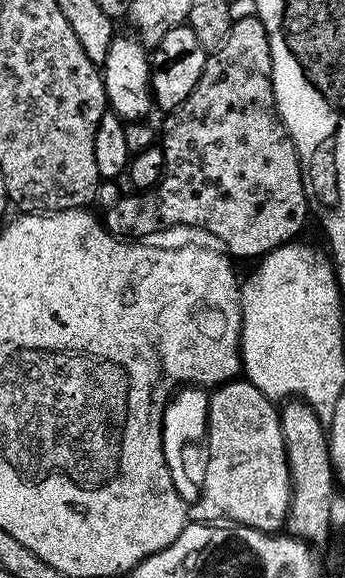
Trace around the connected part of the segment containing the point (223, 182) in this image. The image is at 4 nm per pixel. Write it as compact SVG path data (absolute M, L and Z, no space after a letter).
M258 16L251 18L236 17L229 28L229 36L225 36L225 44L221 48L210 51L205 60L205 72L201 72L201 80L197 80L197 85L193 87L193 92L177 104L164 118L163 130L161 126L161 145L165 156L165 168L163 169L163 179L154 188L146 192L124 193L122 198L117 200L117 204L105 210L105 225L107 231L117 235L124 240L143 240L146 234L151 234L162 222L168 222L171 226L200 226L203 230L208 230L222 249L228 255L239 258L251 258L258 260L271 250L276 250L278 246L298 239L303 230L303 225L309 218L309 207L307 204L307 193L303 187L303 173L299 167L299 154L295 151L295 145L287 129L283 127L283 119L279 116L279 110L275 107L275 93L271 83L271 49L269 48L269 36L265 32L265 24Z

